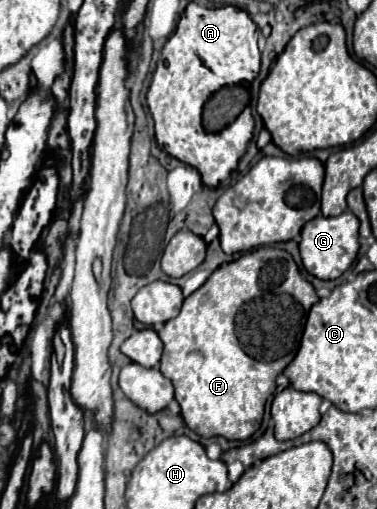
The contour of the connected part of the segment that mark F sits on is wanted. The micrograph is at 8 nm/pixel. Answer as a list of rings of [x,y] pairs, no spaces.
[[[259,247],[215,269],[207,283],[183,301],[181,313],[159,329],[159,339],[163,341],[159,371],[173,383],[175,399],[187,427],[205,439],[249,439],[261,425],[263,409],[275,391],[277,375],[291,363],[299,349],[307,313],[317,301],[313,285],[303,279],[293,257],[283,249]]]

